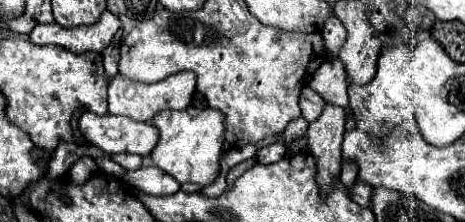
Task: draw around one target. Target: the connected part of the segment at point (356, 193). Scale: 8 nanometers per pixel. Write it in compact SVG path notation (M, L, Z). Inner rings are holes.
M355 180L355 186L349 190L349 194L351 194L351 200L355 200L357 204L371 206L371 186L369 184Z

